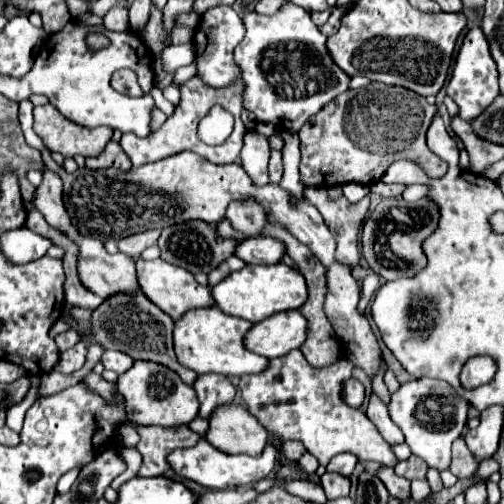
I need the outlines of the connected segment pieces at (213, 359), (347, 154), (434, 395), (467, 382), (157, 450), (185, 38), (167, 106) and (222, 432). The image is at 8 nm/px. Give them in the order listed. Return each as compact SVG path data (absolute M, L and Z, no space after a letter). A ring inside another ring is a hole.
M218 307L188 311L180 321L176 321L174 327L176 357L182 365L194 369L198 375L220 373L226 377L242 377L250 373L262 373L268 367L268 359L262 355L248 353L248 349L244 347L244 335L246 331L250 331L250 327L250 321L230 317Z
M370 83L360 89L348 89L312 115L298 131L302 185L336 187L350 181L372 185L380 181L396 159L418 161L430 177L434 173L444 173L446 163L430 153L426 145L426 131L434 115L436 105L430 105L422 95L404 87Z
M412 379L390 393L388 403L390 419L402 429L408 447L414 455L422 457L430 467L444 471L450 467L450 447L466 429L466 399L458 397L454 389L438 379Z
M474 355L464 363L460 373L460 383L464 387L480 387L490 383L494 375L496 375L496 361L488 355L478 355L478 357Z
M132 425L140 441L134 445L134 449L140 451L142 455L142 467L138 471L140 477L154 477L154 475L166 475L170 473L170 465L166 463L166 455L170 451L180 449L180 447L194 447L202 439L196 431L192 431L188 425L186 427L138 427Z
M178 27L178 29L172 31L170 39L172 39L172 45L180 45L180 43L188 43L192 39L192 35L194 35L194 29L190 29L190 27Z
M154 87L152 89L152 97L154 97L154 101L156 101L156 107L160 109L160 111L164 111L166 115L172 115L174 113L174 105L162 95L162 91L158 89L158 87Z
M230 403L230 407L218 407L208 421L210 427L204 437L224 453L260 455L268 443L266 429L242 405Z

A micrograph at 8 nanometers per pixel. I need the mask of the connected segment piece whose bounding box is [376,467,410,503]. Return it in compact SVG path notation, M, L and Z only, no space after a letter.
M380 467L376 471L376 477L386 485L390 495L400 497L404 503L410 499L410 481L404 477L398 477L392 467Z

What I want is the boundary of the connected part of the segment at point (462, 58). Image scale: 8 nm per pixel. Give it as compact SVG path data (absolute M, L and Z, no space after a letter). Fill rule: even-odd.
M472 27L468 31L468 35L464 37L464 43L462 43L462 47L458 51L456 65L454 65L454 71L452 71L450 85L446 87L446 93L460 107L458 117L462 117L466 121L476 119L496 99L496 95L500 93L498 91L498 69L496 69L496 63L494 63L494 59L490 55L486 37L484 37L480 27Z

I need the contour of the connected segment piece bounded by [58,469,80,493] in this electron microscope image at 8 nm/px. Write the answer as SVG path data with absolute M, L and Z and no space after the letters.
M72 469L72 471L68 471L66 475L62 475L62 479L58 481L58 493L66 493L66 491L72 487L72 483L76 481L78 473L80 473L80 469Z

